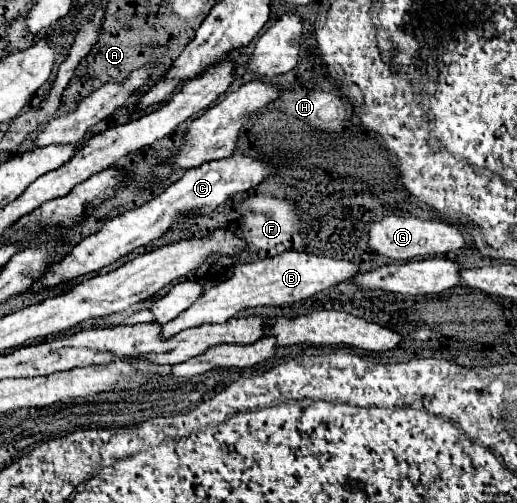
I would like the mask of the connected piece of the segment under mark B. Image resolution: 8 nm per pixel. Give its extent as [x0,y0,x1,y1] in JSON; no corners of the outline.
[162,251,360,337]

